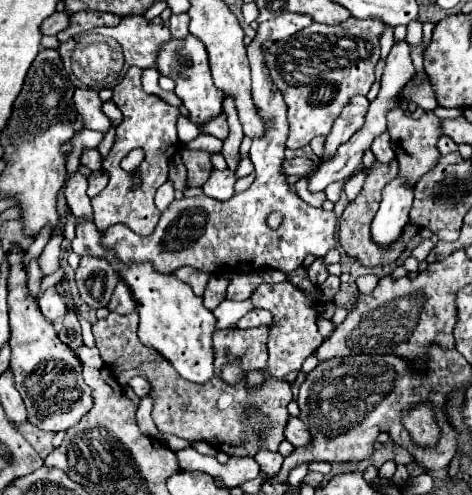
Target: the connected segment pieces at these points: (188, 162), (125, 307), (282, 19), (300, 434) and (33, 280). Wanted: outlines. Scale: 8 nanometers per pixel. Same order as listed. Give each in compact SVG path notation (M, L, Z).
M182 148L180 154L188 170L188 188L200 188L210 174L210 154L188 154L188 148Z
M118 282L108 308L118 312L118 314L130 314L136 308L136 300L132 298L132 292L128 290L126 282Z
M284 12L284 14L280 14L280 16L272 18L272 20L262 22L258 26L256 38L260 38L262 44L268 42L268 40L272 40L272 42L286 40L292 34L296 34L298 30L302 30L302 28L306 28L310 24L312 24L312 18L306 18L306 14L288 14L288 12Z
M296 416L288 418L288 426L284 430L284 436L294 446L306 446L310 442L310 434L308 434L304 422L300 418L296 418Z
M32 258L30 264L28 264L28 288L30 288L30 294L32 296L38 296L40 294L40 284L42 284L42 270L40 270L40 264L38 264L38 258Z

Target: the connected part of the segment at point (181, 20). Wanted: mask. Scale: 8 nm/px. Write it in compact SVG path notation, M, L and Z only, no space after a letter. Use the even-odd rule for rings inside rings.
M178 14L170 18L170 26L174 32L174 38L186 38L190 34L188 30L188 14Z

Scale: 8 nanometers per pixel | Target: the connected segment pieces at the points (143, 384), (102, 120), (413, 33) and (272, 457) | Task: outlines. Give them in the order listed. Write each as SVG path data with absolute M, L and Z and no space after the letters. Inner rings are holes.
M134 376L132 380L130 380L130 388L136 392L136 396L140 396L140 398L144 398L148 392L150 392L150 384L148 384L148 380L146 378L142 378L142 376Z
M76 88L74 104L78 114L84 120L84 128L106 133L110 128L110 120L102 111L103 102L96 90L90 88Z
M412 20L412 22L408 24L406 42L408 42L410 46L420 46L420 44L422 44L422 22L420 22L420 20Z
M260 450L260 454L254 456L254 460L260 464L260 472L264 472L268 478L276 474L282 466L282 454L272 452L272 450Z

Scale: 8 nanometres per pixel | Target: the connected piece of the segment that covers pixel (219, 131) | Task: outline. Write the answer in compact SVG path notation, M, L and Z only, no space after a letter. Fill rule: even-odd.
M220 114L220 116L218 116L218 118L214 118L212 122L204 124L204 126L202 126L202 132L206 132L206 134L214 134L216 138L224 140L224 138L228 136L228 124L226 124L226 114Z

